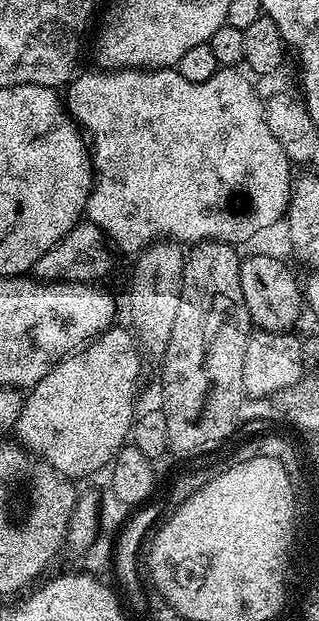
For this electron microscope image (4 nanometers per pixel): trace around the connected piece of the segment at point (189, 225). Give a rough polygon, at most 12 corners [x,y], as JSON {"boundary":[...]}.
{"boundary":[[82,71],[85,216],[118,253],[240,246],[289,204],[254,81]]}

